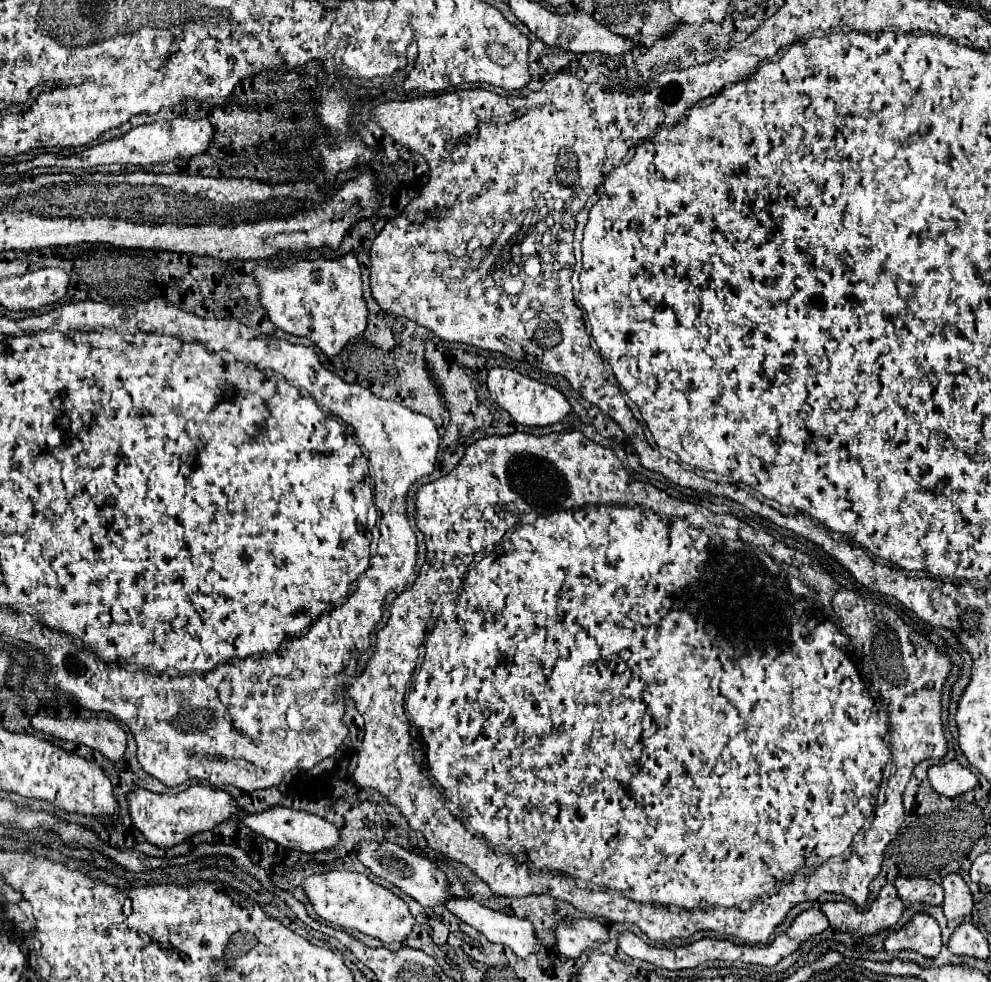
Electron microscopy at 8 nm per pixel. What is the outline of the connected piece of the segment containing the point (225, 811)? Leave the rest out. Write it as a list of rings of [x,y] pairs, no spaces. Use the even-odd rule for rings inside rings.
[[[202,784],[190,786],[188,790],[176,796],[154,794],[154,792],[138,788],[128,796],[128,804],[130,804],[130,816],[132,816],[134,826],[146,836],[148,842],[160,848],[176,846],[194,834],[212,830],[214,826],[242,814],[240,806],[228,792],[212,790],[210,786],[202,786]]]

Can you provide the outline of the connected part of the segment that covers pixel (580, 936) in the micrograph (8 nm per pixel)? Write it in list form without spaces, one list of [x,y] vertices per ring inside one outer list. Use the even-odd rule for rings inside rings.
[[[574,920],[572,924],[560,922],[556,928],[558,952],[568,958],[580,958],[592,944],[608,942],[608,930],[598,920]]]

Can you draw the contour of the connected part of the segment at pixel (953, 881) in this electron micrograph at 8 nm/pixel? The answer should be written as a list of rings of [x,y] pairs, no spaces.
[[[948,874],[944,876],[942,882],[946,900],[944,900],[944,916],[946,920],[956,920],[956,918],[964,918],[972,912],[972,894],[966,886],[966,882],[962,880],[960,874]]]

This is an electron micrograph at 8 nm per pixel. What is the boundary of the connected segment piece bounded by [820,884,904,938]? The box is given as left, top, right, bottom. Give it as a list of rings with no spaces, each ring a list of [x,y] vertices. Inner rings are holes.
[[[886,884],[870,908],[848,908],[850,904],[826,902],[820,906],[830,926],[838,932],[846,932],[852,938],[864,938],[892,928],[904,910],[904,904],[898,898],[898,892],[892,884]],[[842,906],[842,908],[838,908]]]

